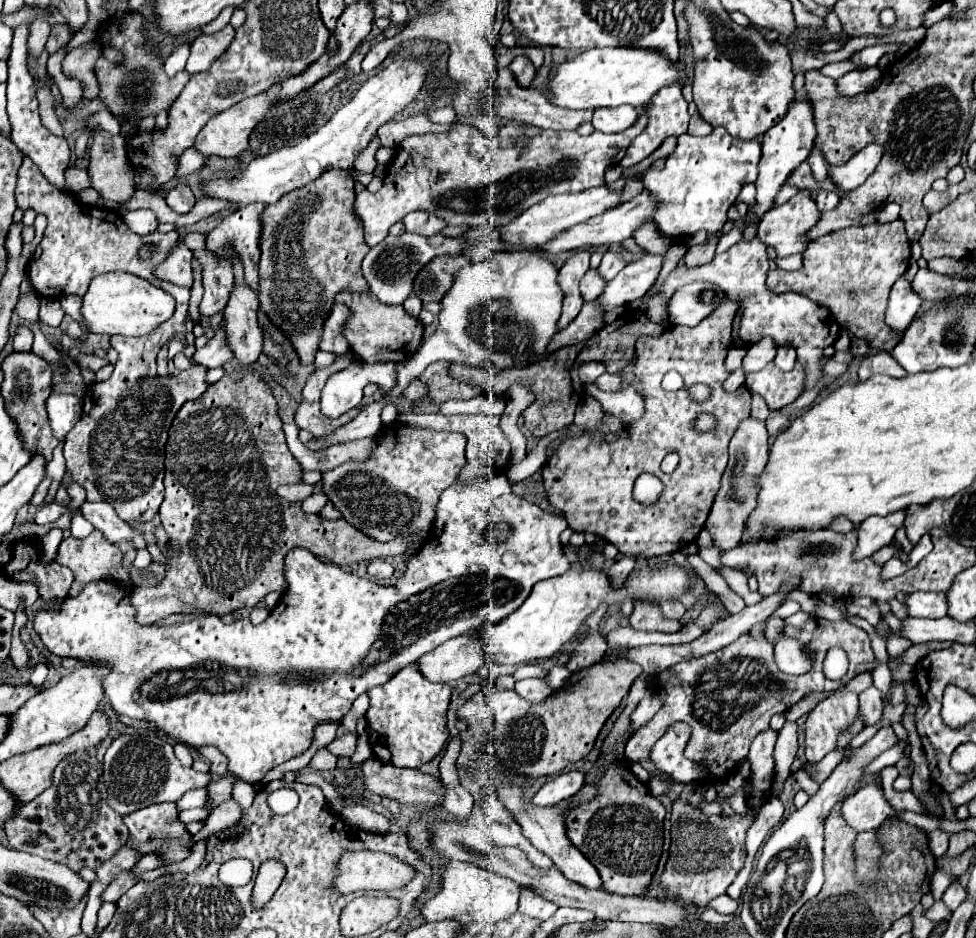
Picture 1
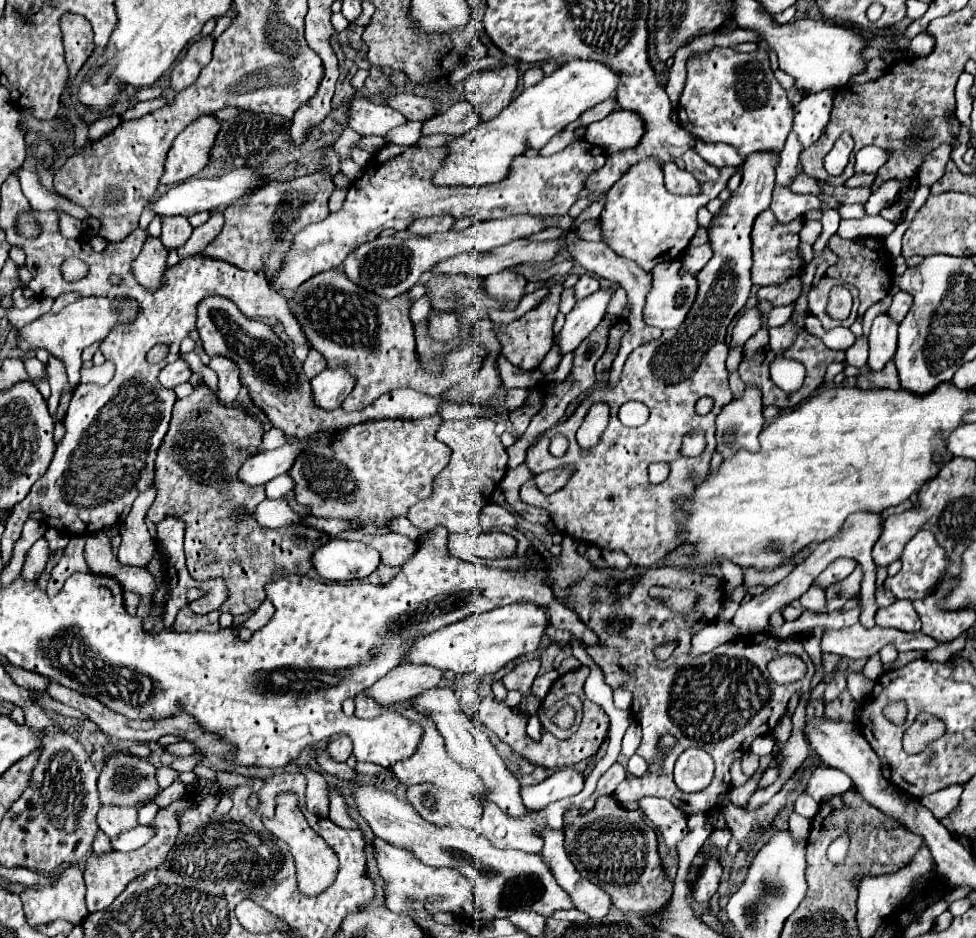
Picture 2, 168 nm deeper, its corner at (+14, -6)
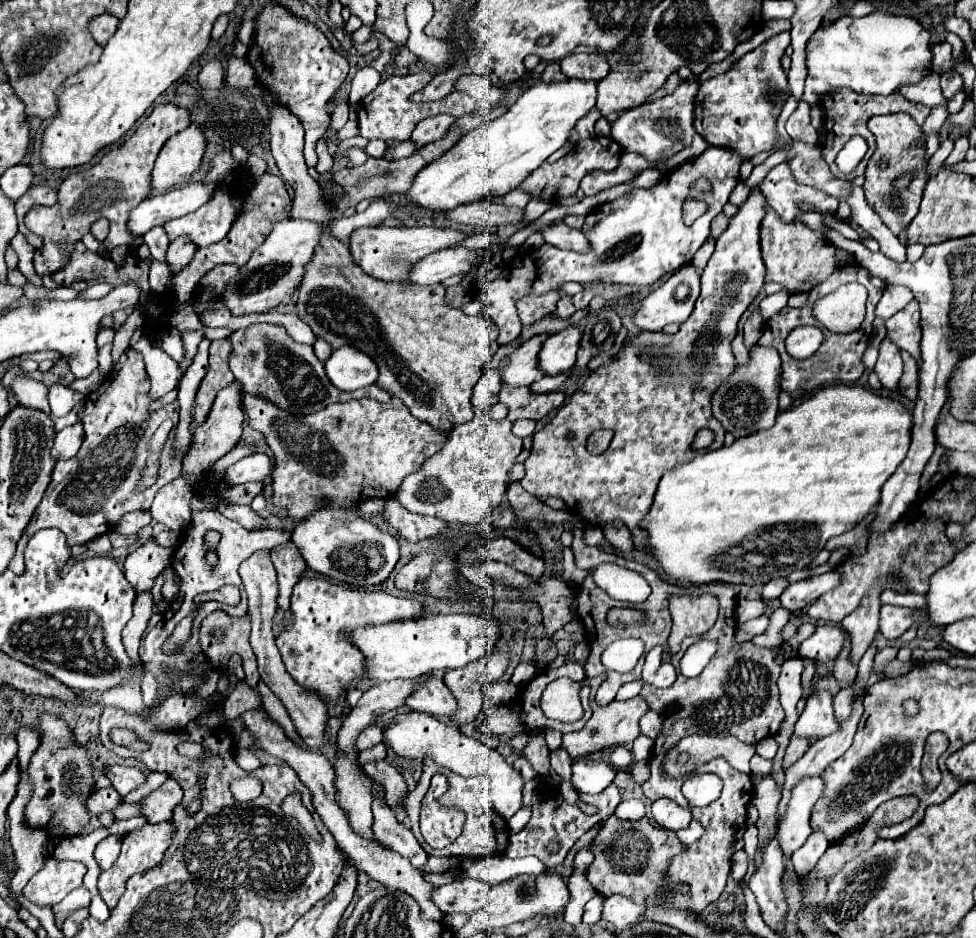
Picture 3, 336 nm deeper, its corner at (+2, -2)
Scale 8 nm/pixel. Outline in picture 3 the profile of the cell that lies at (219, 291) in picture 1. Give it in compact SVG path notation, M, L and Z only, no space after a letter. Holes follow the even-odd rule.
M254 324L246 330L236 330L230 336L234 352L230 356L230 370L236 380L244 386L246 392L264 396L278 404L282 410L292 414L314 414L334 402L350 402L354 398L374 398L378 402L386 402L388 394L376 384L358 388L354 392L342 392L332 386L324 372L324 362L320 362L312 350L312 346L294 342L284 328L272 324Z

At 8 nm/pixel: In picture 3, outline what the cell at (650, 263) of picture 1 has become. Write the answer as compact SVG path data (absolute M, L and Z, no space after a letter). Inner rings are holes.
M568 326L556 334L550 334L538 352L538 368L544 376L558 376L568 372L576 362L576 350L580 346L582 330Z

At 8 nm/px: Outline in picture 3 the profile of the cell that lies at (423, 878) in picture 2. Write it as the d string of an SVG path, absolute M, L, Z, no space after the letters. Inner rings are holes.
M374 800L372 812L374 812L374 836L384 844L388 844L398 854L402 854L404 858L408 858L414 864L414 868L420 870L422 864L428 860L428 854L416 842L410 828L406 824L398 824L394 812L386 808L382 800Z

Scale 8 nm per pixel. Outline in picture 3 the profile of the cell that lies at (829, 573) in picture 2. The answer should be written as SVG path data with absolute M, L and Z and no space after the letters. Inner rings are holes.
M836 570L828 572L828 574L822 574L822 576L812 576L812 578L802 580L802 582L794 582L780 596L782 608L786 608L788 612L804 610L810 602L818 600L824 592L838 586L838 582L840 582L840 574Z

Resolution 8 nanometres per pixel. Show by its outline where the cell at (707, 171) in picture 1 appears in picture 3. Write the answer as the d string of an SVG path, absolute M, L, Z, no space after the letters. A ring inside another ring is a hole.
M708 146L708 150L702 156L698 156L694 160L682 164L682 168L674 168L674 170L666 172L656 186L652 186L652 188L632 188L624 196L620 196L620 198L616 198L612 202L604 202L604 204L596 206L586 216L586 222L584 222L584 228L582 228L584 236L590 242L590 252L568 252L568 250L554 248L552 244L542 244L538 250L518 252L516 258L510 262L512 268L504 270L504 274L500 278L474 284L472 286L474 298L478 298L486 306L488 318L494 320L494 324L498 328L498 344L500 346L502 344L510 344L510 342L514 342L520 336L524 324L520 322L520 318L516 314L516 302L522 296L526 296L526 294L544 294L544 292L550 292L550 290L558 290L566 282L578 282L578 284L612 282L612 284L652 286L664 274L672 274L680 266L690 264L692 258L694 258L694 254L696 254L696 250L710 236L710 222L712 222L712 218L722 212L722 206L728 202L730 192L738 184L740 164L742 164L742 158L736 152L730 152L726 148ZM700 178L706 178L710 182L712 188L708 192L700 192L700 190L694 188L694 182L700 180ZM686 198L704 200L708 204L708 212L702 214L692 226L686 226L682 222L682 202Z

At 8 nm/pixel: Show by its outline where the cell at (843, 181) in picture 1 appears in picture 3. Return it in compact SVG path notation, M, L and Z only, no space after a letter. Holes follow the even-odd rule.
M942 106L935 107L931 110L929 117L922 126L922 130L924 130L924 140L922 142L926 142L926 136L928 136L930 130L940 130L940 126L942 126L946 117L947 110Z

